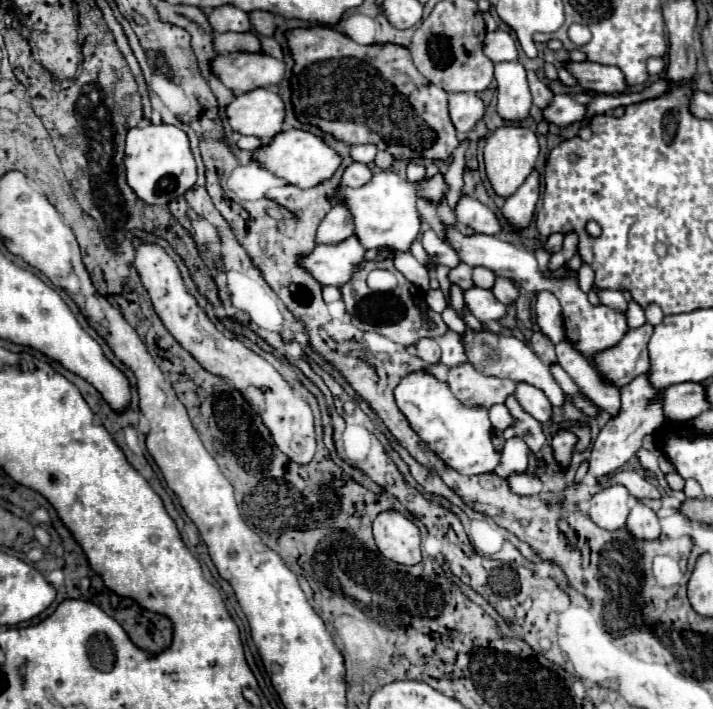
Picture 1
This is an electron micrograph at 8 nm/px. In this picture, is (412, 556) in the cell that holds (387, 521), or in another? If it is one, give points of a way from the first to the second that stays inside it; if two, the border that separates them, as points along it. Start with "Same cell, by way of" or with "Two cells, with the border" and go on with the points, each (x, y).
Same cell, by way of (406, 556)

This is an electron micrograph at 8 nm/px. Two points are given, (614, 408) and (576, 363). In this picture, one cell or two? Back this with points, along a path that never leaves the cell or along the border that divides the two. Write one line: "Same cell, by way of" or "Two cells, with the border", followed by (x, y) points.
Same cell, by way of (608, 401)

